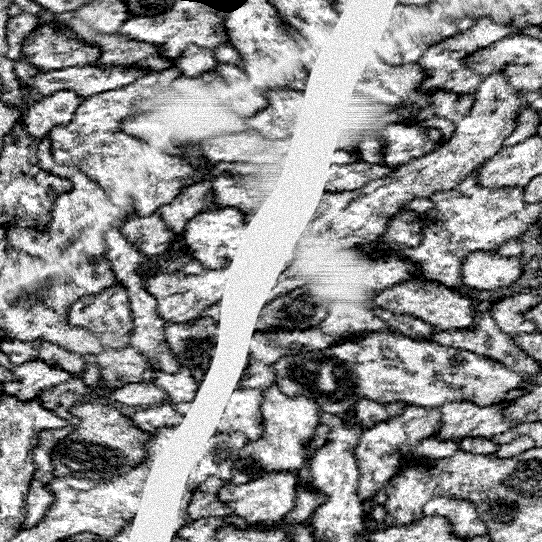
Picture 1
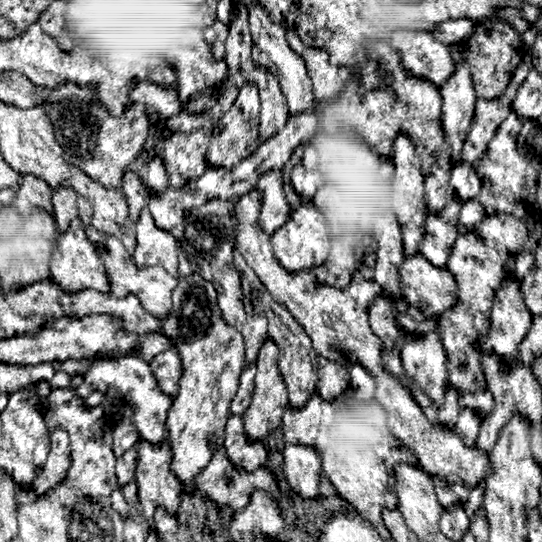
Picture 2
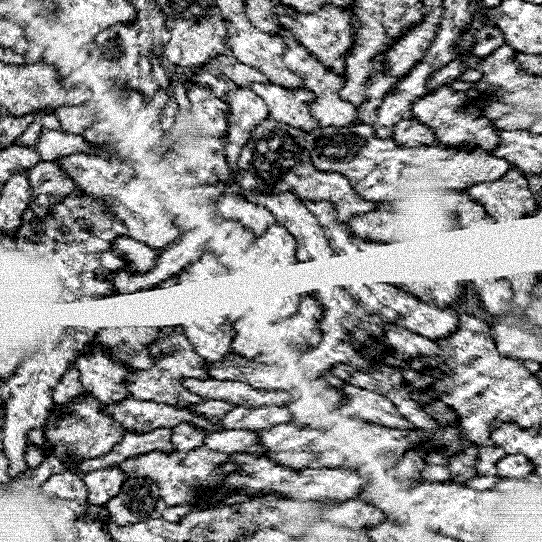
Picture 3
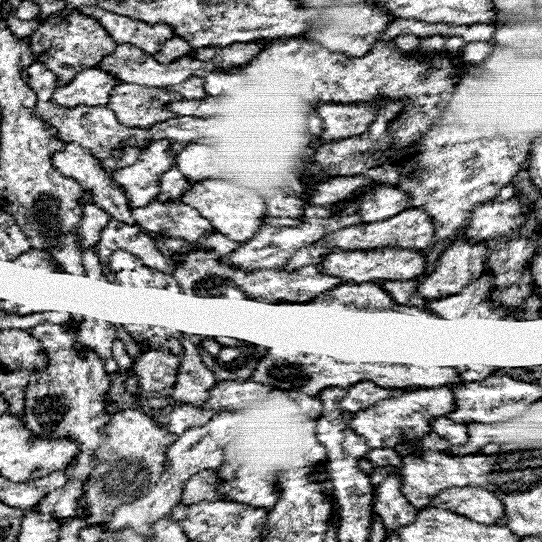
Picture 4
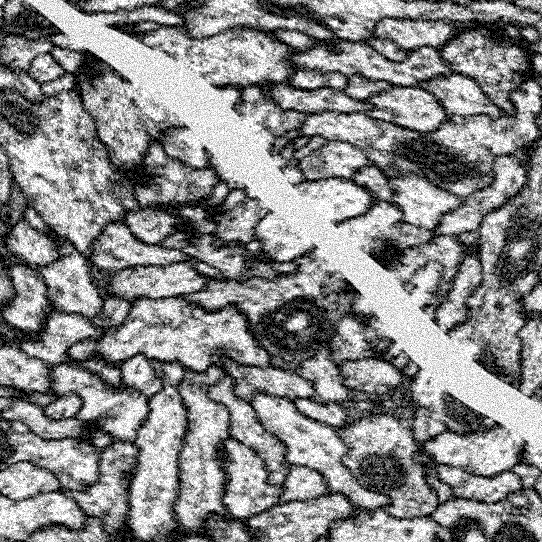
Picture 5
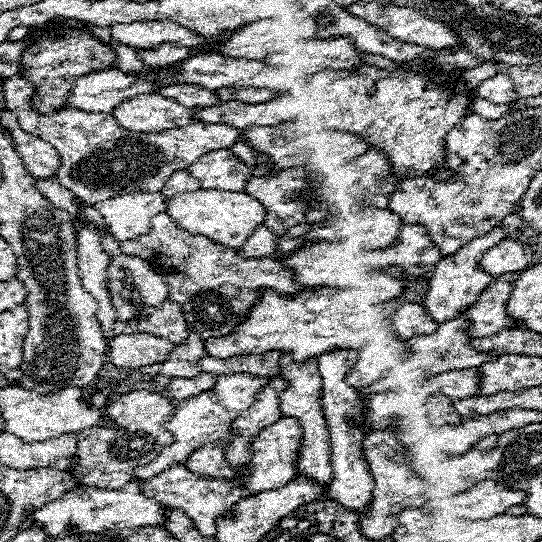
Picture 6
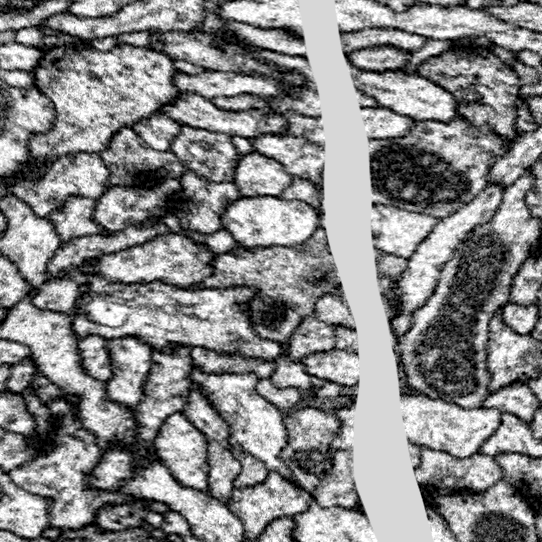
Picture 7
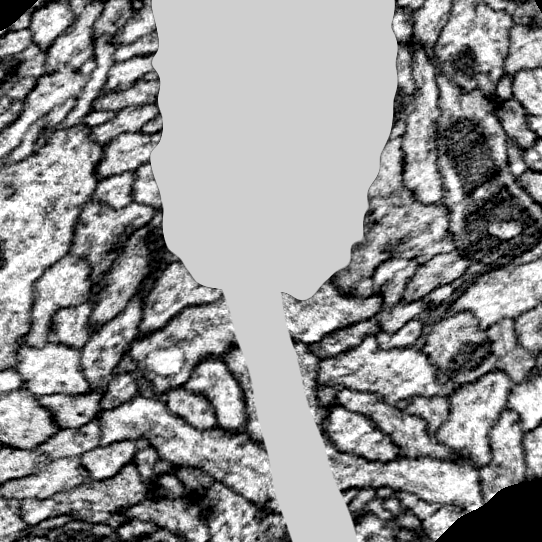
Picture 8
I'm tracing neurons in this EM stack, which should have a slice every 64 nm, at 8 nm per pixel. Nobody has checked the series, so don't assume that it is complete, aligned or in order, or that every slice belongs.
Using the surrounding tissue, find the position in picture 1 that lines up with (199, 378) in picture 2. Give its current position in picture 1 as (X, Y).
(387, 375)

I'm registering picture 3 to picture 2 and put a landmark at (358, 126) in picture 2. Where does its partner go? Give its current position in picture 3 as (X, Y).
(179, 337)

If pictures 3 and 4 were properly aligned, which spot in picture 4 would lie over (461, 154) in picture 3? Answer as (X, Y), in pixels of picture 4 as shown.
(416, 388)

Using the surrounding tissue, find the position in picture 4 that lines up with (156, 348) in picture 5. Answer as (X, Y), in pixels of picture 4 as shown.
(349, 373)

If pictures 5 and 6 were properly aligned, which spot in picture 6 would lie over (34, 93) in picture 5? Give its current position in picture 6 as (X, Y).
(509, 114)

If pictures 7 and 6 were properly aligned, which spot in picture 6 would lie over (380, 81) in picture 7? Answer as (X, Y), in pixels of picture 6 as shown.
(151, 72)

